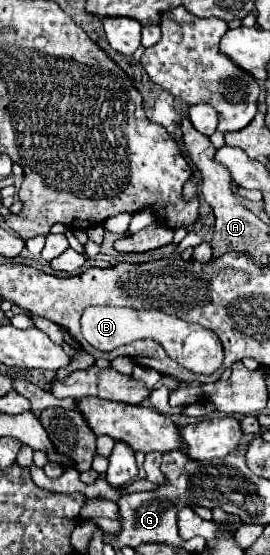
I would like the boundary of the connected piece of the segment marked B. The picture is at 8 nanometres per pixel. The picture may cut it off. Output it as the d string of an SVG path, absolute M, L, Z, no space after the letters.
M89 307L83 311L81 329L83 329L83 337L95 349L101 351L113 351L137 339L151 337L163 345L163 349L171 359L175 359L179 365L183 365L185 369L197 375L211 375L223 365L223 345L211 329L205 329L195 323L185 323L161 311L137 311L127 307Z

